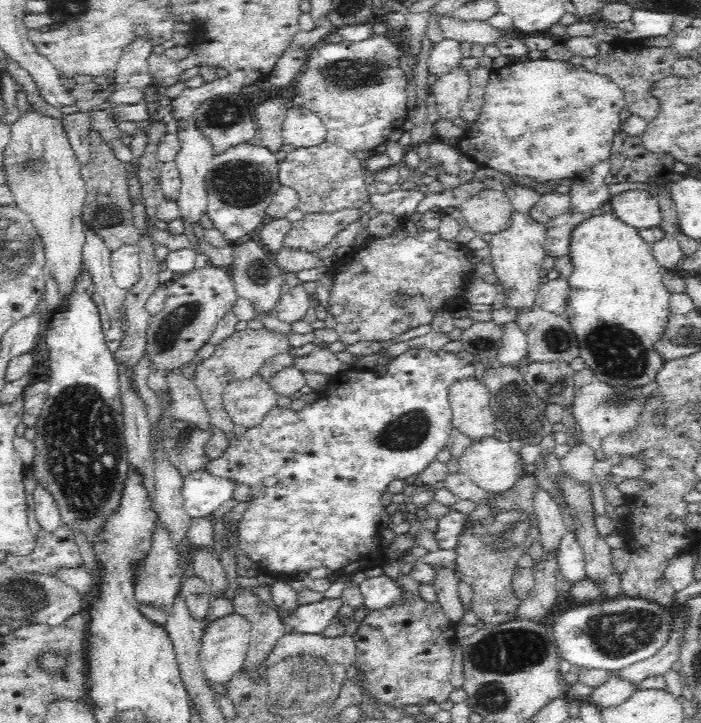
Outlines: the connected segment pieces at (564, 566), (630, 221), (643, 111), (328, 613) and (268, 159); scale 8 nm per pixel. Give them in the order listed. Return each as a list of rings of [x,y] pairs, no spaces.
[[[568,531],[561,539],[558,550],[559,573],[574,584],[585,580],[585,557],[577,537]]]
[[[630,190],[612,197],[612,214],[618,221],[638,229],[638,234],[649,245],[667,234],[659,208],[659,200],[644,190]]]
[[[638,41],[637,46],[632,44],[628,50],[614,48],[614,44],[612,44],[612,68],[596,68],[596,63],[588,58],[584,58],[582,68],[587,72],[604,76],[610,82],[614,82],[616,86],[625,92],[625,102],[632,115],[640,116],[650,122],[660,111],[660,104],[656,101],[656,98],[652,97],[652,94],[649,94],[649,91],[662,78],[674,75],[676,60],[677,53],[672,47],[654,48],[644,45],[643,41]]]
[[[341,598],[323,599],[322,601],[298,606],[296,616],[287,618],[286,627],[289,632],[302,634],[323,634],[343,605]]]
[[[239,144],[215,155],[212,168],[206,175],[206,213],[211,222],[214,222],[214,228],[224,232],[228,245],[236,245],[248,238],[250,232],[254,232],[260,224],[265,224],[269,220],[267,208],[281,186],[278,171],[279,160],[262,145]]]

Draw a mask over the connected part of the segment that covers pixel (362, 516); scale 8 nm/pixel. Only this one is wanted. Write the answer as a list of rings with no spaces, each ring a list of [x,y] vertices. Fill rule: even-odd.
[[[420,349],[417,353],[416,351],[408,351],[396,358],[393,358],[387,364],[386,374],[383,375],[375,375],[372,370],[370,371],[360,371],[360,367],[351,367],[346,371],[342,371],[337,373],[336,375],[332,376],[332,379],[328,383],[326,389],[319,394],[316,402],[314,404],[305,405],[304,408],[300,411],[294,411],[292,409],[282,410],[280,407],[274,406],[272,410],[268,411],[268,414],[264,415],[264,418],[260,420],[259,423],[254,424],[253,426],[248,426],[246,432],[240,435],[236,435],[234,439],[228,442],[228,446],[225,447],[224,451],[221,451],[220,454],[216,454],[214,458],[210,458],[204,464],[204,472],[212,474],[213,477],[220,477],[226,478],[232,484],[233,482],[240,482],[240,484],[246,484],[246,486],[250,486],[252,490],[250,490],[250,498],[248,498],[248,508],[241,516],[239,521],[239,529],[238,530],[238,538],[240,539],[240,548],[244,555],[248,557],[251,561],[255,564],[258,564],[259,567],[259,574],[268,575],[270,577],[274,576],[278,579],[283,579],[285,577],[290,577],[292,574],[294,575],[295,572],[307,572],[315,569],[315,568],[328,568],[334,575],[340,576],[342,579],[347,580],[355,573],[362,572],[362,570],[366,570],[367,568],[374,568],[378,565],[383,564],[386,562],[386,554],[385,548],[374,544],[374,536],[379,533],[380,529],[382,528],[382,510],[384,510],[384,506],[382,503],[379,502],[380,497],[384,492],[386,492],[386,487],[392,480],[401,479],[401,478],[408,478],[408,476],[412,476],[413,474],[419,474],[424,470],[434,459],[436,459],[436,455],[440,452],[445,446],[446,442],[448,442],[448,438],[450,437],[450,432],[452,428],[452,411],[449,408],[448,402],[448,390],[449,386],[452,382],[456,382],[457,379],[464,378],[464,376],[468,377],[469,375],[475,376],[475,367],[473,363],[466,363],[462,359],[459,359],[457,354],[448,353],[446,351],[442,351],[442,349],[438,349],[437,351],[428,351],[426,349]]]

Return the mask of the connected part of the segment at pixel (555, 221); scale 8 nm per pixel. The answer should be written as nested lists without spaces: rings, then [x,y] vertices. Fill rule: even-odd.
[[[598,210],[584,212],[566,212],[551,218],[546,225],[545,254],[548,256],[562,256],[569,254],[572,231],[580,226],[588,217],[598,214]]]

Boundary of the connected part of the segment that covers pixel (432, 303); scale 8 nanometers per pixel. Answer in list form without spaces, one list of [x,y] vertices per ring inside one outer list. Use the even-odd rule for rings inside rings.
[[[440,213],[425,214],[421,218],[421,225],[411,217],[401,218],[392,234],[382,238],[370,237],[360,247],[352,249],[328,268],[328,274],[334,276],[328,297],[329,306],[342,304],[344,312],[339,316],[328,313],[325,326],[338,334],[338,341],[345,344],[361,341],[384,344],[392,341],[416,326],[430,324],[438,310],[444,310],[449,301],[462,294],[465,283],[473,276],[469,262],[472,250],[454,239],[444,240],[437,229],[440,220]]]

